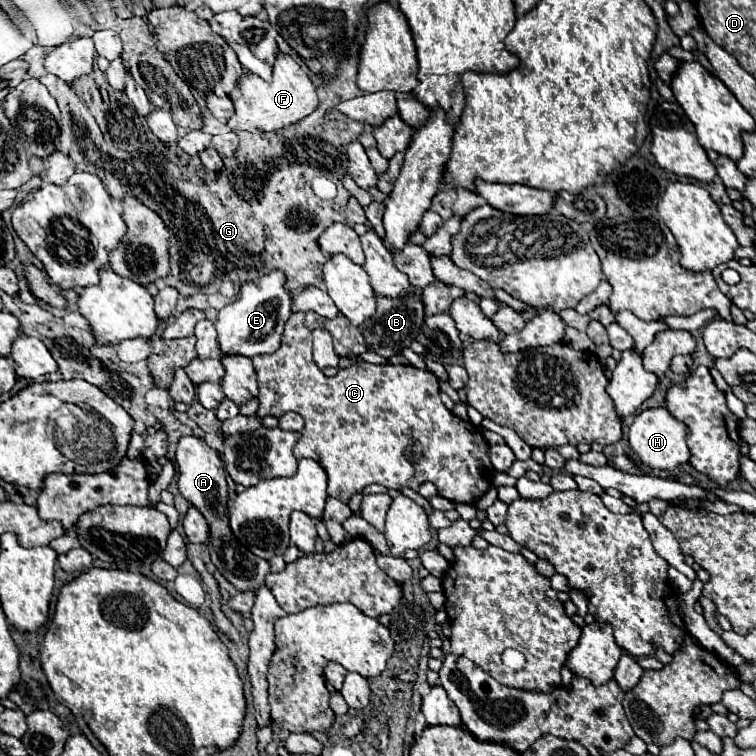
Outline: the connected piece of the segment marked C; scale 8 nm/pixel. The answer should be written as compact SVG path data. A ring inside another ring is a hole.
M302 311L290 315L282 333L280 349L272 355L258 355L252 363L260 385L260 407L256 415L280 417L288 411L302 415L304 429L294 455L310 457L324 467L328 475L326 493L330 497L348 503L354 493L360 493L370 483L380 483L388 489L408 487L418 491L422 483L432 481L438 487L438 495L454 503L476 503L492 487L494 467L488 457L488 441L472 423L458 419L442 405L434 373L412 365L372 365L356 361L354 365L342 369L336 377L326 377L312 361L312 335L310 329L304 327Z

